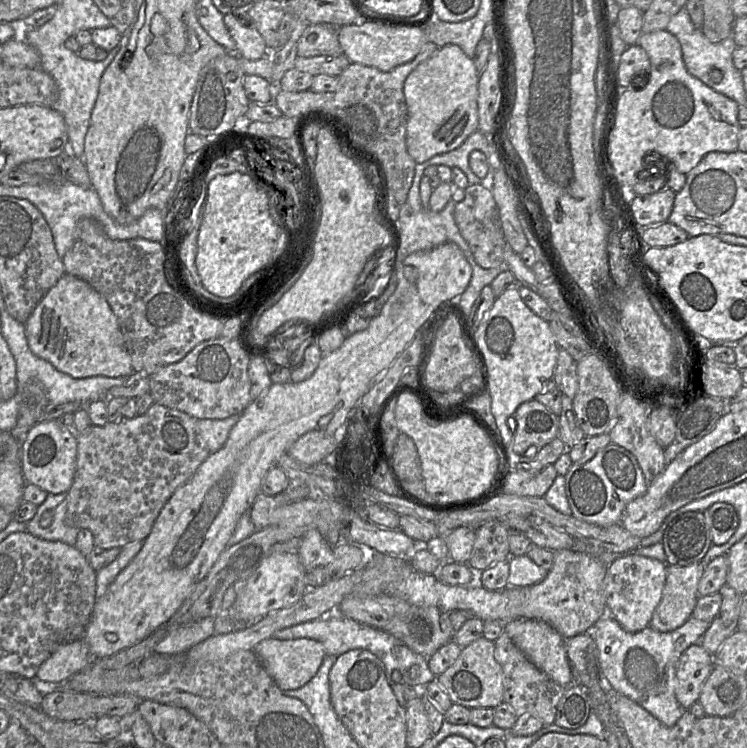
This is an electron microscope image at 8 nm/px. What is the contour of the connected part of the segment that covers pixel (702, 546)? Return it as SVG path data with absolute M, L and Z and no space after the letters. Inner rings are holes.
M689 511L677 516L666 528L662 543L667 565L701 562L713 544L704 512Z

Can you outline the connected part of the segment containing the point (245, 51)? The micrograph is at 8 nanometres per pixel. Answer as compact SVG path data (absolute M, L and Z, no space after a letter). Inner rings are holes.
M248 12L241 14L227 13L224 15L224 23L236 42L237 55L248 60L258 60L265 55L265 40Z

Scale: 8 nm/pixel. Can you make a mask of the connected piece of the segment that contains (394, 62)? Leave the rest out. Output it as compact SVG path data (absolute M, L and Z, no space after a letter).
M363 22L363 24L343 25L338 31L338 40L343 54L351 63L359 63L375 67L381 71L391 71L395 67L414 59L428 42L425 25L416 28L393 28L377 23Z

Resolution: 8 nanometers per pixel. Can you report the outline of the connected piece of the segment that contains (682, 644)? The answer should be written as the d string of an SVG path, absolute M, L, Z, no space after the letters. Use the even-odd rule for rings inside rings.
M606 609L605 613L596 621L589 632L593 637L597 649L599 671L612 692L621 694L651 713L665 726L676 724L684 713L675 695L676 671L682 653L692 644L699 642L710 627L711 622L690 617L682 626L670 631L660 632L648 626L635 633L625 631Z

